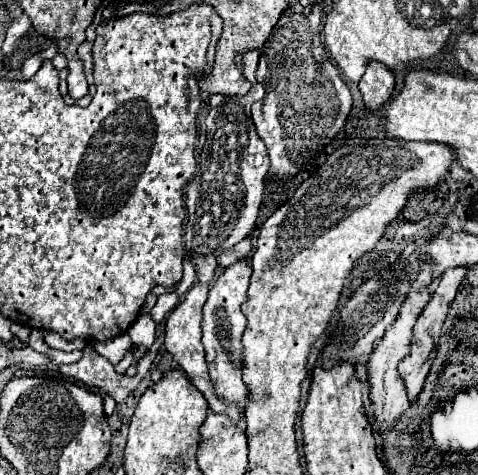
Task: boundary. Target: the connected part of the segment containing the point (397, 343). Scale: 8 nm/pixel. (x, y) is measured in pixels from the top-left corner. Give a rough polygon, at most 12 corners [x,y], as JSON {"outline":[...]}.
{"outline":[[421,268],[397,320],[367,364],[369,418],[377,430],[409,406],[397,364],[409,354],[417,316],[431,300]]}

